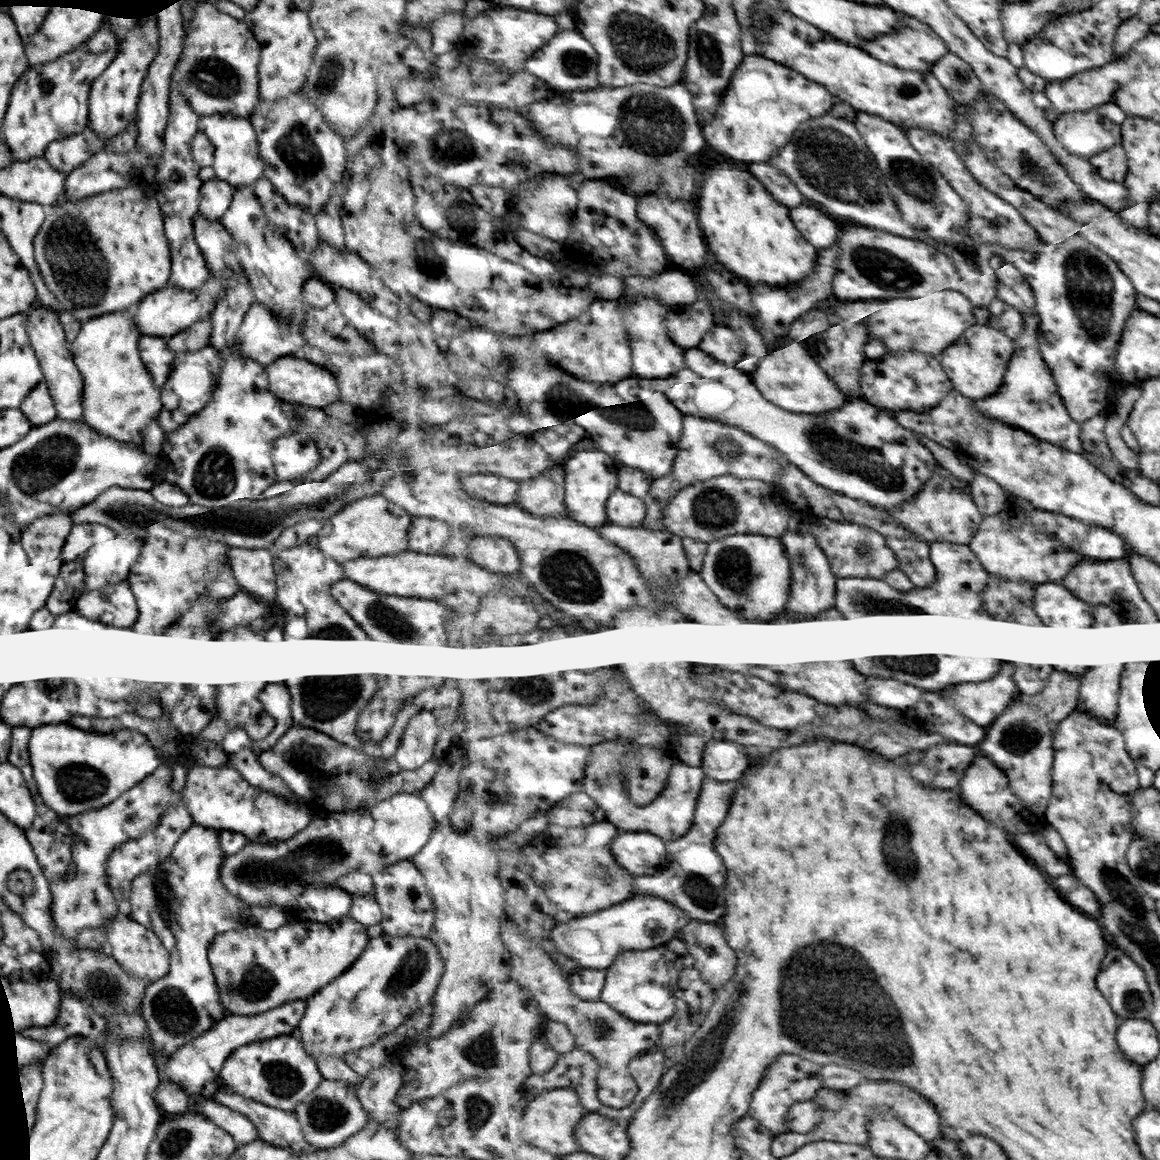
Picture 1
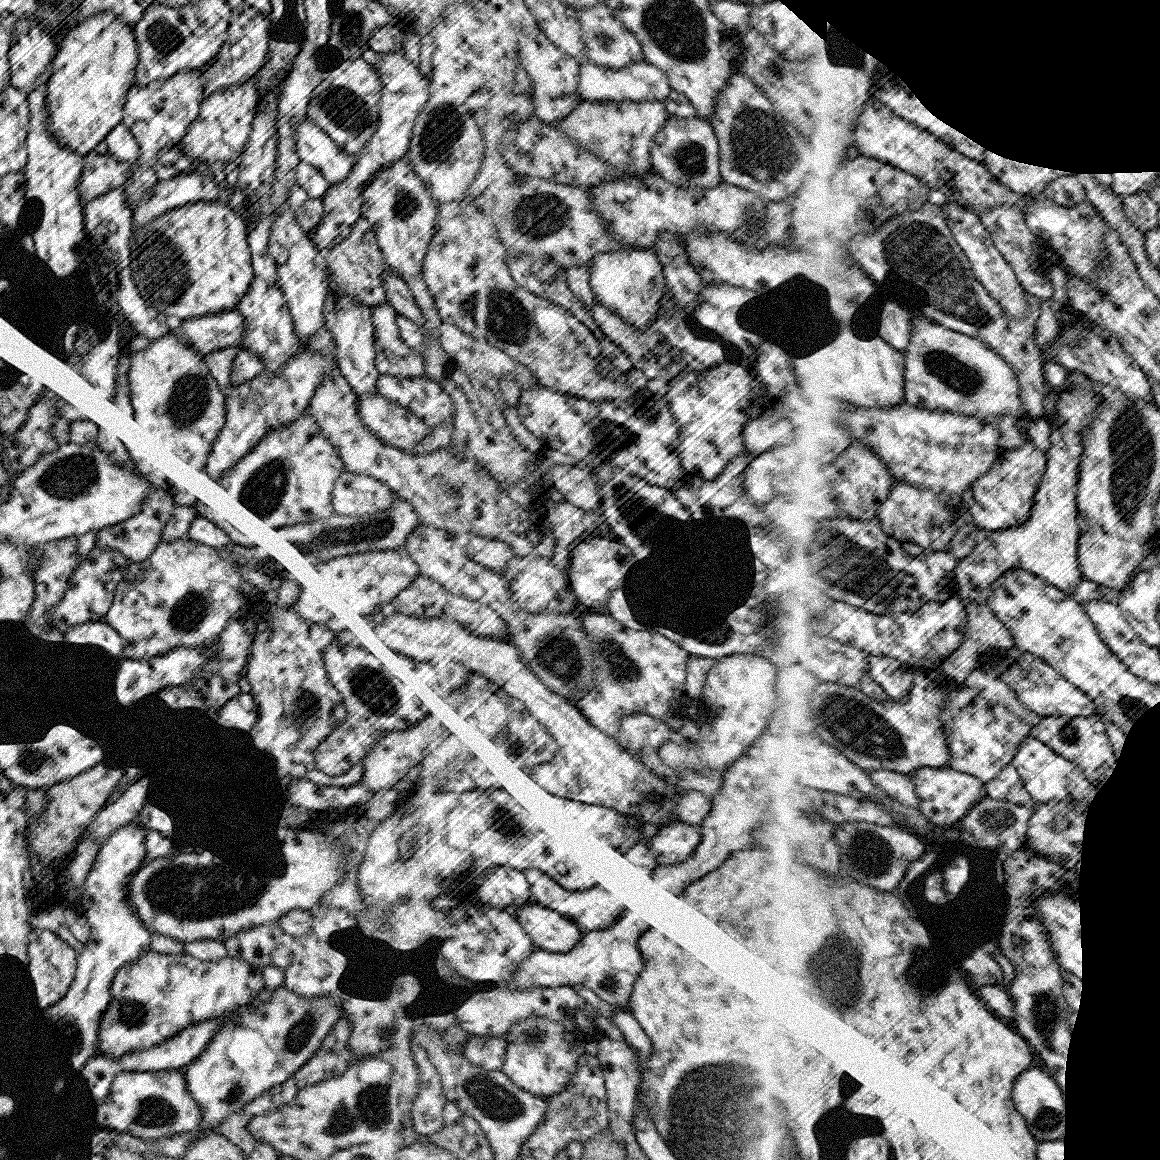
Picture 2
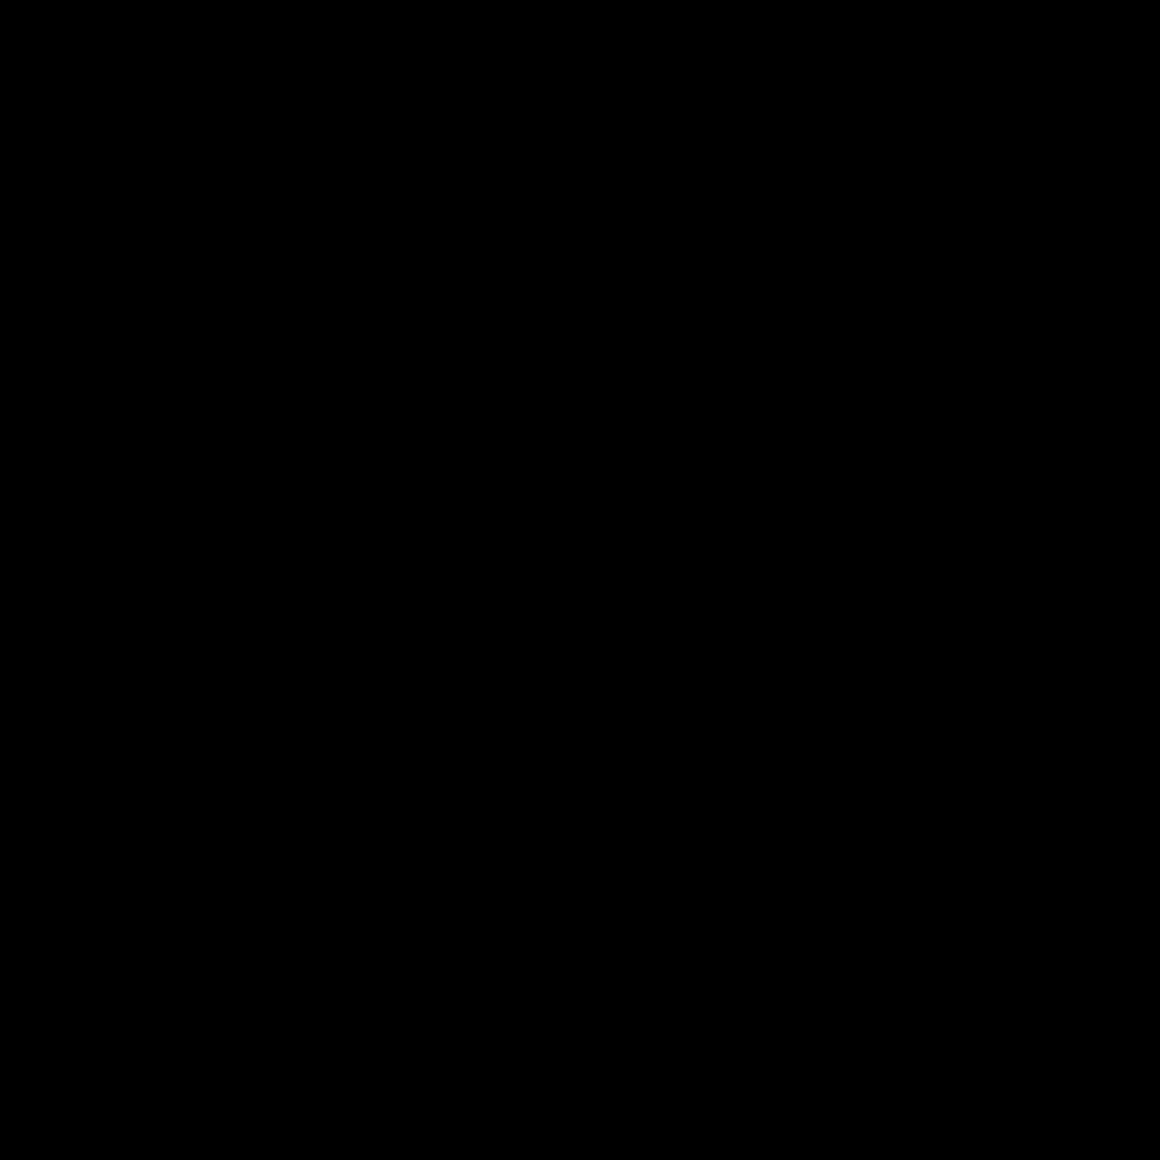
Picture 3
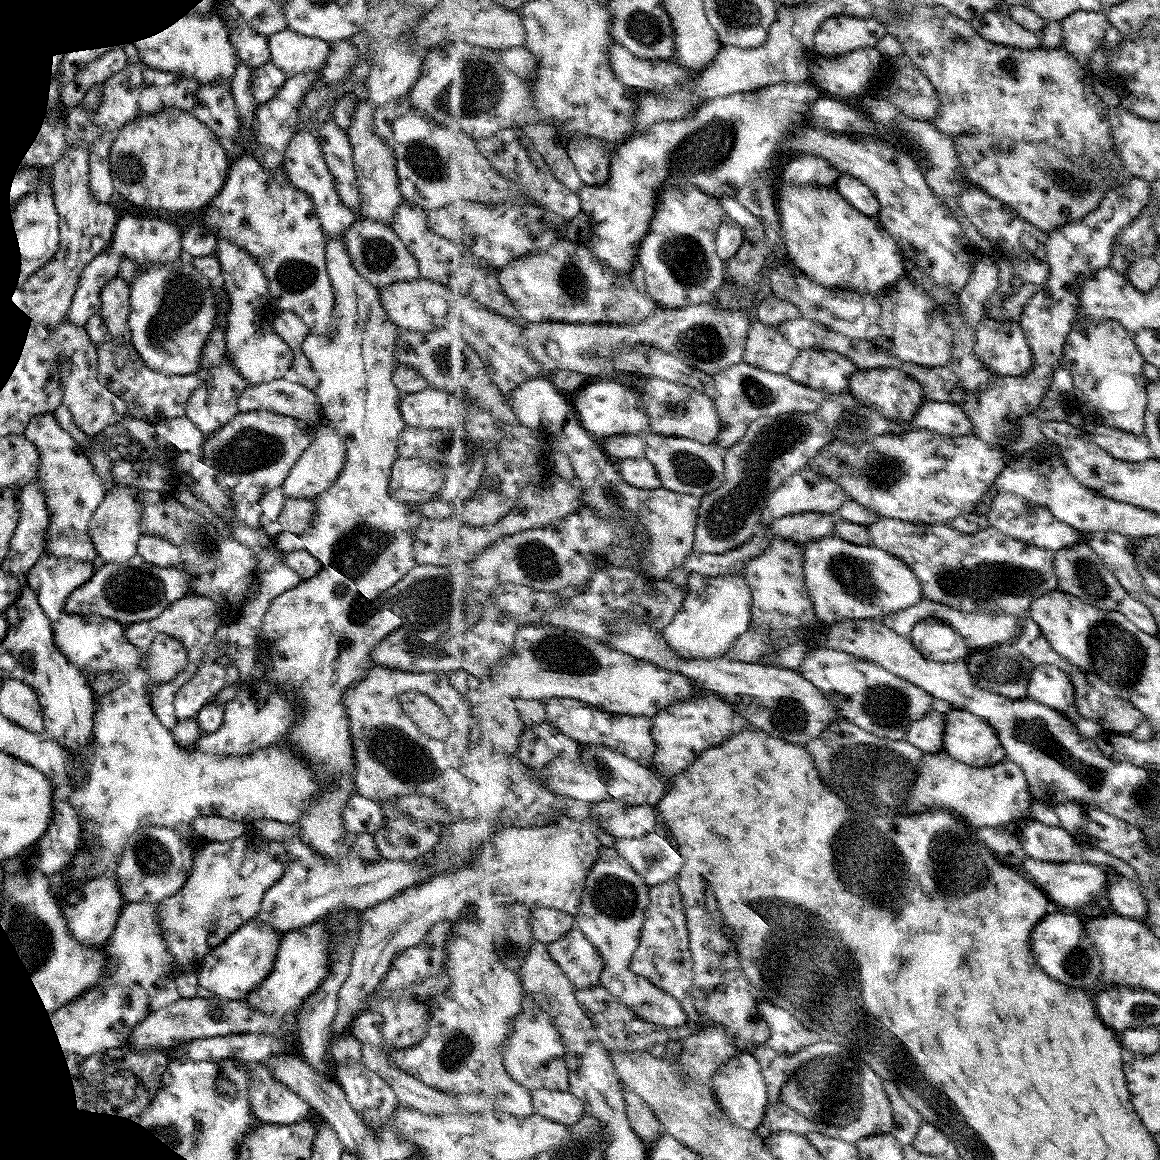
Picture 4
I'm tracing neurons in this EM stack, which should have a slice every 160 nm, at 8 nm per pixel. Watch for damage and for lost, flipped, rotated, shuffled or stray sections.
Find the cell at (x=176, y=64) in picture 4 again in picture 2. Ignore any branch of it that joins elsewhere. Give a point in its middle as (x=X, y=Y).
(x=224, y=121)

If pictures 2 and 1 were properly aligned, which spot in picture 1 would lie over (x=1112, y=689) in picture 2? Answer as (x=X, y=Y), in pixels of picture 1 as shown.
(x=1123, y=526)

